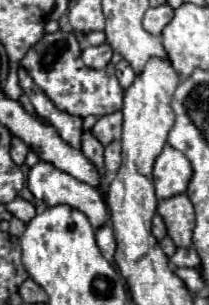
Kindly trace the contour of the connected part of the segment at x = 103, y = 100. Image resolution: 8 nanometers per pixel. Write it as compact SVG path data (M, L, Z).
M56 30L50 34L44 34L32 50L22 58L22 66L32 76L34 84L54 102L54 106L60 112L84 118L88 114L102 118L106 114L118 112L122 108L122 94L124 88L120 86L114 64L108 64L104 70L92 70L88 68L80 58L80 42L74 32Z

